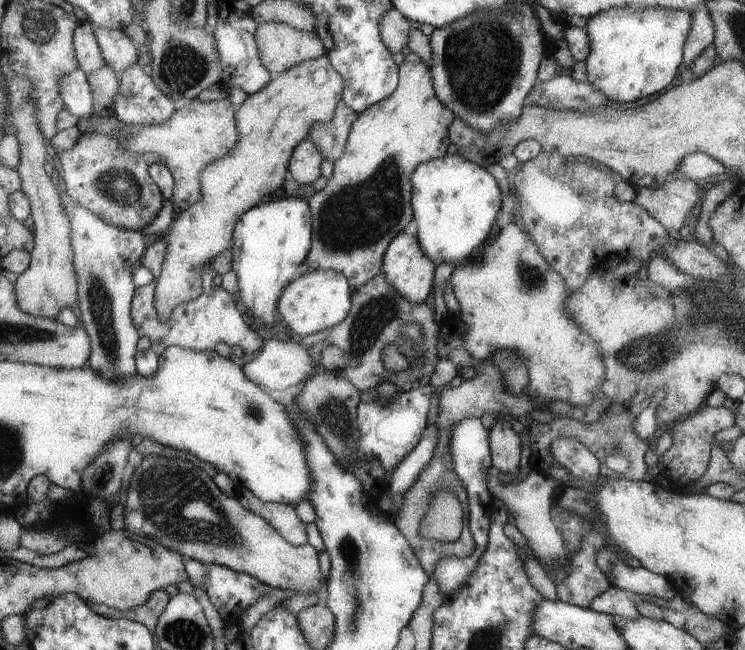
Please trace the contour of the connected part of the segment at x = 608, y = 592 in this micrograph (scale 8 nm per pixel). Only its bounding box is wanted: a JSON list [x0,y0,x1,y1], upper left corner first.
[589,584,641,620]

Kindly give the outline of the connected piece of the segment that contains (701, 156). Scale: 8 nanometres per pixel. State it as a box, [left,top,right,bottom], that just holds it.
[671,152,726,180]

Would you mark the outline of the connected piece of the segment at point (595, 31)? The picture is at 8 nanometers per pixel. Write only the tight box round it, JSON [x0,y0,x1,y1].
[586,7,693,102]

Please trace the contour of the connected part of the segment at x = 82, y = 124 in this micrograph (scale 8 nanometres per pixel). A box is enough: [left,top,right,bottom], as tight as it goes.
[76,98,239,214]

